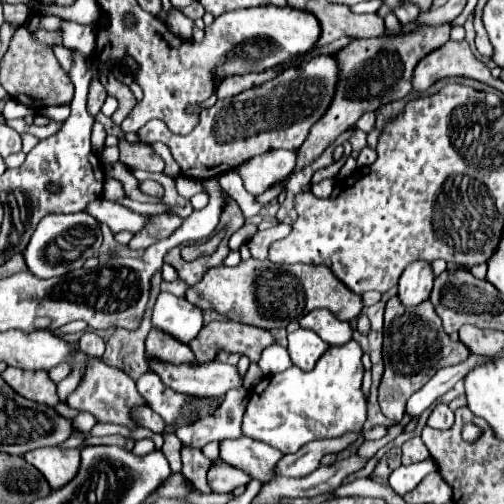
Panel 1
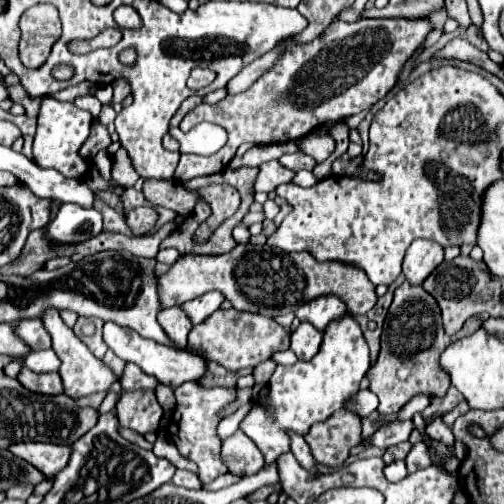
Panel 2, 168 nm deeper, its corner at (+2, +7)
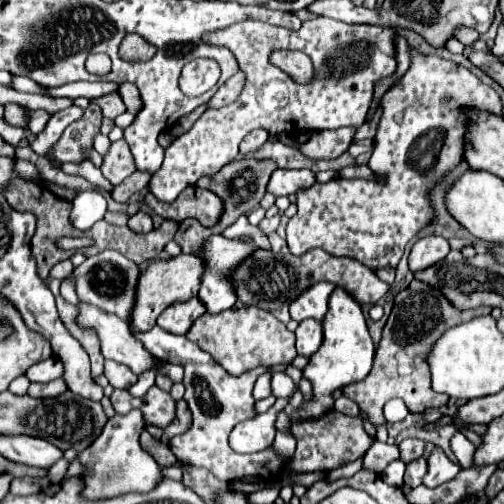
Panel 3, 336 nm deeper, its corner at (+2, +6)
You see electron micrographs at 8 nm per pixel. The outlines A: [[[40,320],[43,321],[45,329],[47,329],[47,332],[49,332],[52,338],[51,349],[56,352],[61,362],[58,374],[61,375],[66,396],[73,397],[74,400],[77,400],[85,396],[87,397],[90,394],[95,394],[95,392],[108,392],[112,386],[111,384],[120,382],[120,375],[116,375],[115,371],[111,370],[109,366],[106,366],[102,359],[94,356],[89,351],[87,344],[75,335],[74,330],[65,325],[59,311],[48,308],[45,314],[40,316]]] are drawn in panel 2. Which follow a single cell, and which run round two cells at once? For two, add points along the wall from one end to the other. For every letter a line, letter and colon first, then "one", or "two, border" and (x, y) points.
A: one

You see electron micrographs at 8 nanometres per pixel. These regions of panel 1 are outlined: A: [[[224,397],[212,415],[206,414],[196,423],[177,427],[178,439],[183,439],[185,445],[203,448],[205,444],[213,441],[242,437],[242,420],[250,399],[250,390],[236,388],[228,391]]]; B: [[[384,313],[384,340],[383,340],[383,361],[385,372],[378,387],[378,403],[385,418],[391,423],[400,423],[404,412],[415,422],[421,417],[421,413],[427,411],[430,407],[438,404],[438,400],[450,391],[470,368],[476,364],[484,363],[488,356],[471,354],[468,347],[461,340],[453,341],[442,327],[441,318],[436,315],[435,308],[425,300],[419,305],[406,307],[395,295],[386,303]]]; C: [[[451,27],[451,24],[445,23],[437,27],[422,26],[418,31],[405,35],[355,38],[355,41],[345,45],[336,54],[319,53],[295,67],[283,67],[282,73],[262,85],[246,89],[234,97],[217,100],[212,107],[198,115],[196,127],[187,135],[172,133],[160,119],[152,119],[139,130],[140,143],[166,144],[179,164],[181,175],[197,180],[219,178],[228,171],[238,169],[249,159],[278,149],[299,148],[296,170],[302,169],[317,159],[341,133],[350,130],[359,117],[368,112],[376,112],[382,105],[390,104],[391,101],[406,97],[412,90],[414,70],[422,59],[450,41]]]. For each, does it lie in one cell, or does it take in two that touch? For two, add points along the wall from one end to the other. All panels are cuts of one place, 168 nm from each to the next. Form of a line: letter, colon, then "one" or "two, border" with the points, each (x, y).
A: one
B: two, border (470, 353), (461, 362), (441, 368), (406, 402), (404, 411)
C: two, border (336, 54), (339, 79), (335, 94), (325, 113), (309, 130), (300, 148)

